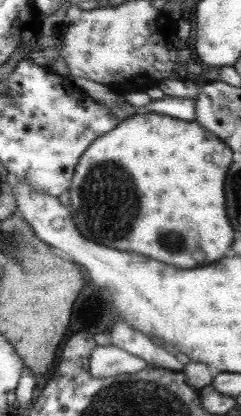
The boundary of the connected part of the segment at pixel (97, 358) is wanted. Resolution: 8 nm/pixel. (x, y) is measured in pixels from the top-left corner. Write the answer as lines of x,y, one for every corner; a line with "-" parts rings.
111,344
95,345
85,369
94,379
105,379
121,374
138,373
148,363

